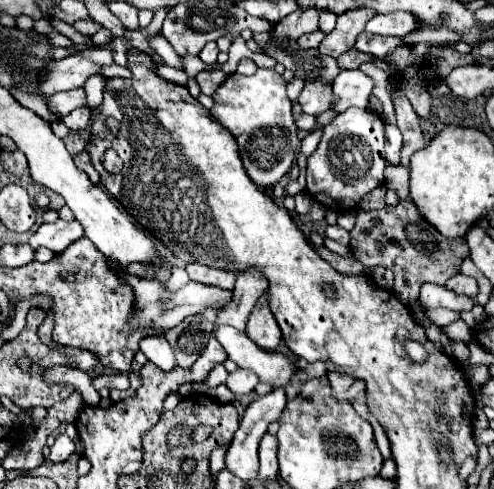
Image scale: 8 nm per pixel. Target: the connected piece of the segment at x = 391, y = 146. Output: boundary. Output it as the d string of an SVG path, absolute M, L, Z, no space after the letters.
M386 123L386 161L400 163L400 149L402 149L402 135L396 125Z

